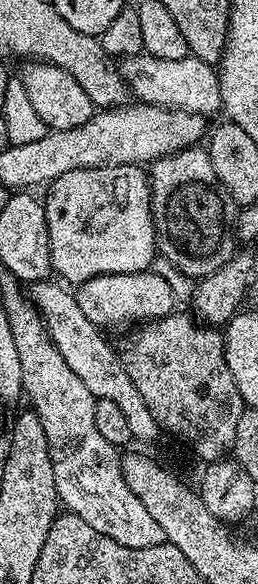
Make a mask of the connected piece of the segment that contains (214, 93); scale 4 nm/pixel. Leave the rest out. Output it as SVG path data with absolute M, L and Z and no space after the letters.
M149 55L125 58L120 72L126 78L131 94L144 105L181 107L203 114L219 112L222 109L220 83L215 66L204 63L199 57L184 59L156 59Z

